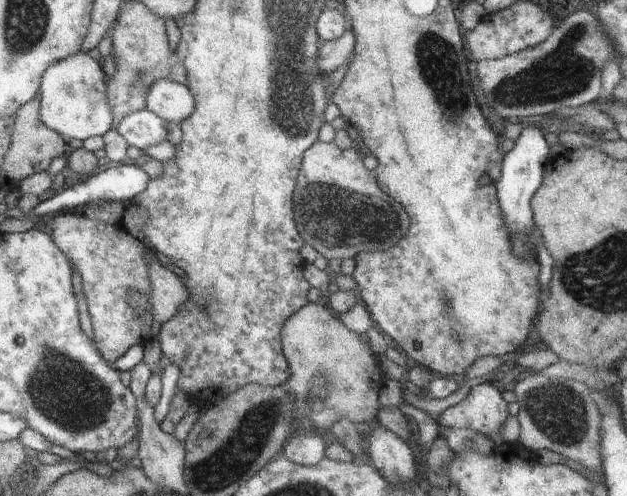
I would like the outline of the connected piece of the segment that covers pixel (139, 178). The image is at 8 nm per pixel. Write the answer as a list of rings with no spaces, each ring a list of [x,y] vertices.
[[[127,161],[120,163],[116,167],[111,167],[111,165],[106,163],[103,168],[100,168],[98,173],[92,174],[86,181],[77,185],[63,187],[52,197],[38,202],[38,205],[28,215],[44,217],[44,215],[50,215],[50,213],[72,210],[88,202],[96,201],[114,200],[115,202],[130,203],[139,193],[142,193],[146,189],[148,180],[149,176],[140,168],[140,162]]]

